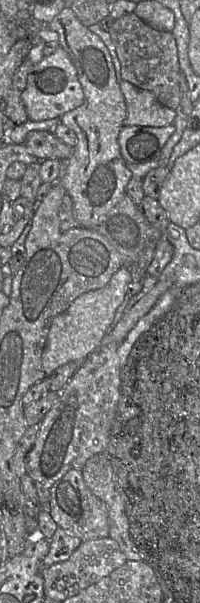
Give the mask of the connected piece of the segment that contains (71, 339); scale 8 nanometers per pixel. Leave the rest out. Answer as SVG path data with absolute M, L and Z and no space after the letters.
M122 266L112 275L105 287L80 295L67 310L53 319L42 353L42 367L46 376L68 362L83 361L101 345L131 280L128 267Z

